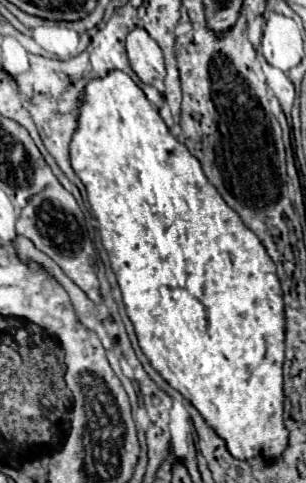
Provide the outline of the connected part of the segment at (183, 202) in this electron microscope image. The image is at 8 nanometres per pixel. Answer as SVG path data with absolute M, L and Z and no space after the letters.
M113 71L107 73L103 79L95 79L85 87L85 97L81 105L81 117L77 133L71 141L71 165L79 179L83 181L87 189L87 199L91 203L91 211L95 219L99 221L99 233L103 239L103 247L109 253L111 267L117 275L123 303L127 309L127 315L131 323L135 325L135 335L139 339L139 347L149 359L151 367L173 387L177 389L185 399L191 401L191 405L201 413L205 423L225 441L227 451L239 459L247 461L253 457L263 457L265 461L275 461L281 457L289 443L289 431L283 425L283 359L285 359L285 305L283 305L283 291L277 277L275 263L267 255L263 243L259 237L243 225L241 217L223 201L223 197L217 193L217 189L207 181L201 163L197 157L193 157L183 143L179 143L163 123L159 111L147 101L145 93L133 83L133 79L127 73Z

